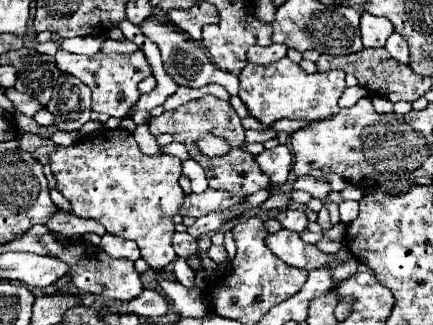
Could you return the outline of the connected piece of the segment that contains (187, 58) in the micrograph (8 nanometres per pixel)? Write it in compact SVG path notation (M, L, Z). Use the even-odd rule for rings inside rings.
M146 19L140 29L142 29L142 33L152 43L158 45L160 55L162 55L162 63L164 63L164 69L176 81L176 85L184 85L184 87L204 87L208 83L218 83L230 95L238 95L238 77L232 75L232 73L228 73L228 71L224 71L224 69L218 69L210 61L206 49L200 43L192 41L186 33L182 33L174 25L166 23L166 21L158 21L158 19Z

